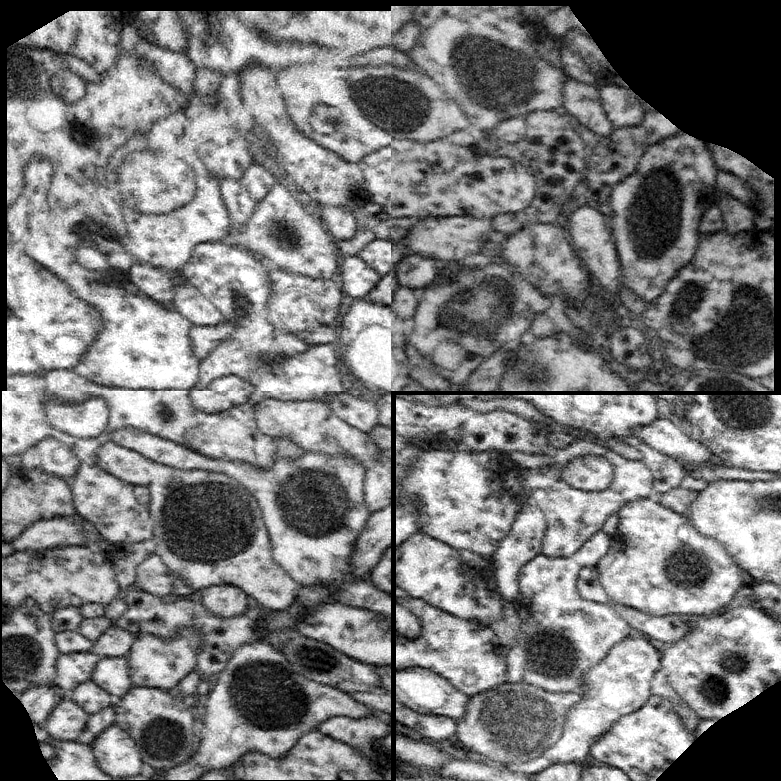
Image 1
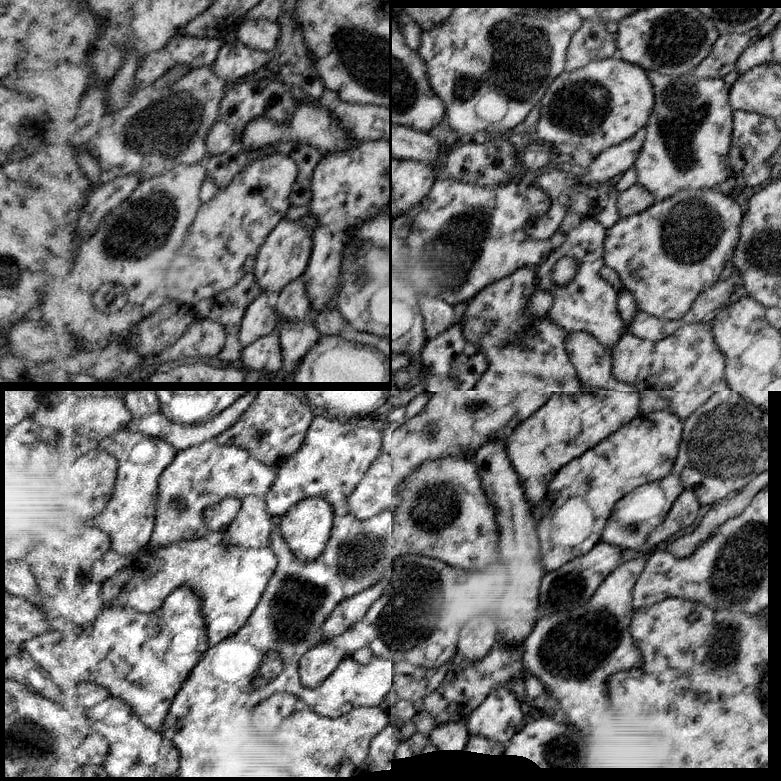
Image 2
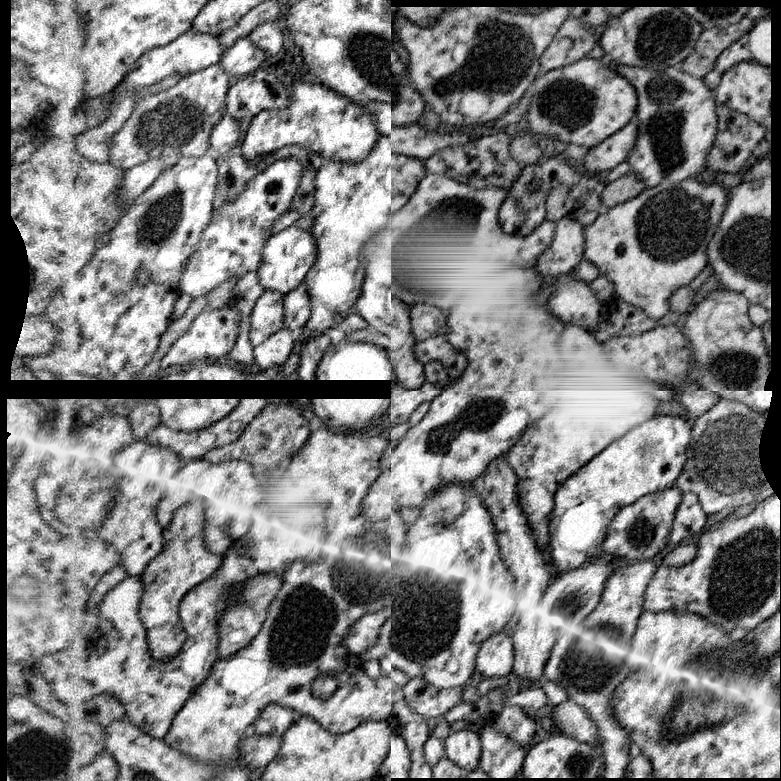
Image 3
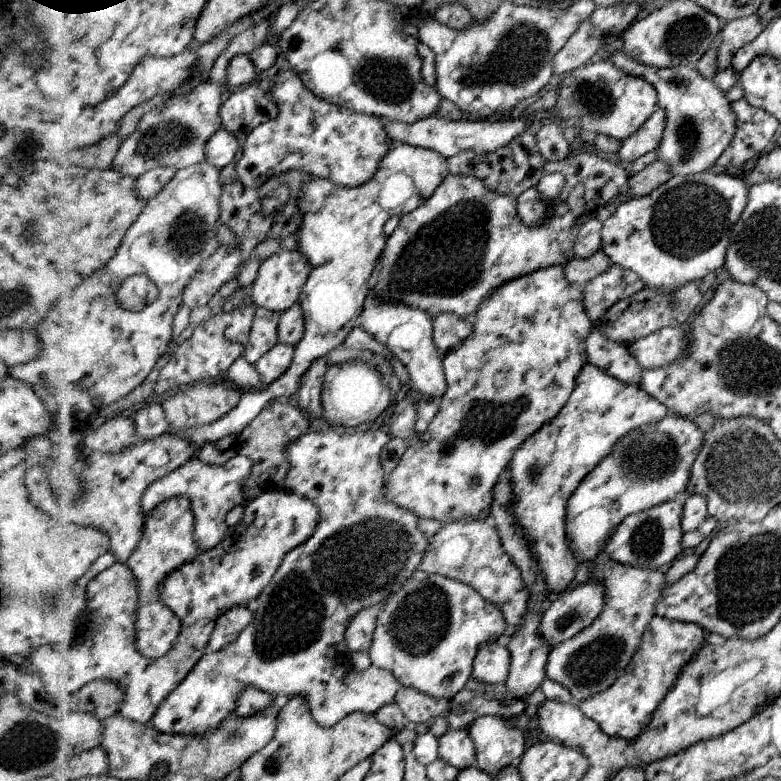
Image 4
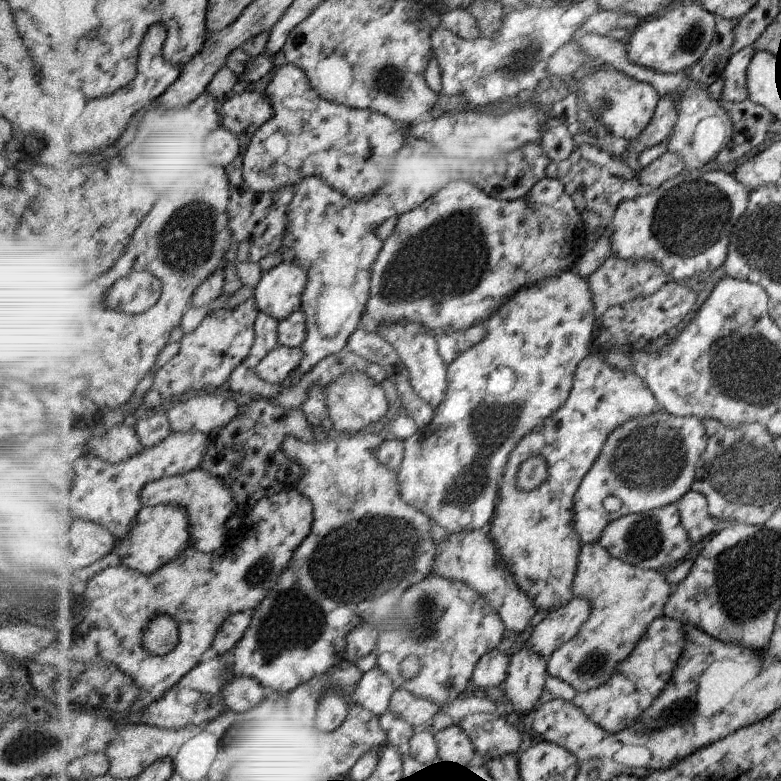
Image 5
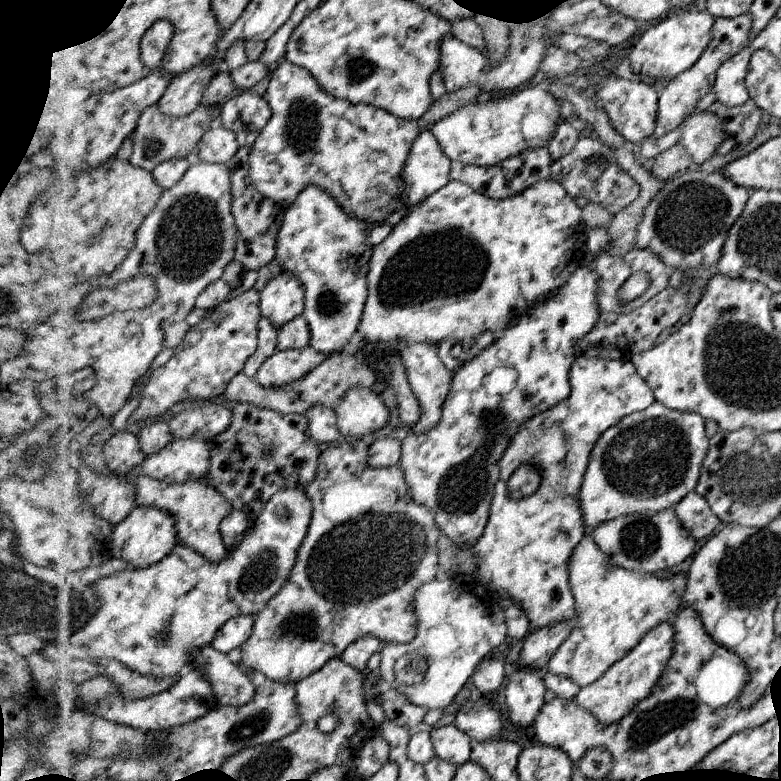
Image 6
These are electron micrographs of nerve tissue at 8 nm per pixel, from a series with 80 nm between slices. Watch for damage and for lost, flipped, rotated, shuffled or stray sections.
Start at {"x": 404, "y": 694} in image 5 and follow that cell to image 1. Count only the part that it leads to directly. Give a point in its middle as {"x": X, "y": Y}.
{"x": 153, "y": 576}

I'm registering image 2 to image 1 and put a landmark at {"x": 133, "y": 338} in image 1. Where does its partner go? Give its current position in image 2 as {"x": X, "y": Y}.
{"x": 206, "y": 582}

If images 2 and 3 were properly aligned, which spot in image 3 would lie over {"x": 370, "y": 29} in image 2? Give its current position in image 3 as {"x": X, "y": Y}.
{"x": 376, "y": 25}

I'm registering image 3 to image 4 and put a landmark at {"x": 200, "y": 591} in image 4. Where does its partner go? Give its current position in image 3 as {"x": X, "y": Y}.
{"x": 212, "y": 601}

